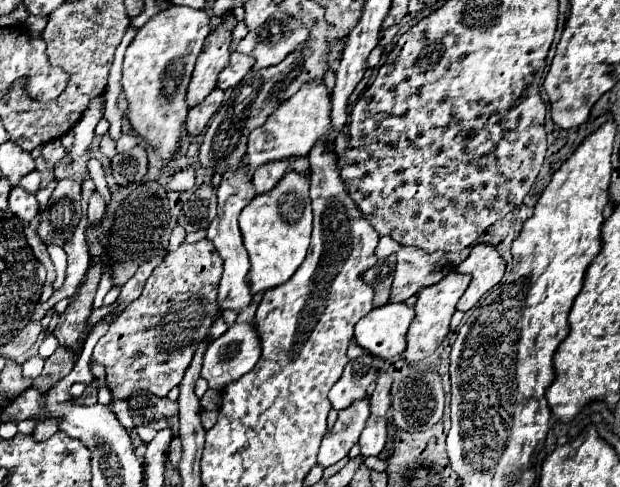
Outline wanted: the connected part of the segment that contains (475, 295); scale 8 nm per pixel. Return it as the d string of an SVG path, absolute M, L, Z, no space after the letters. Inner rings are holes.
M476 244L470 256L456 266L458 272L466 272L472 276L470 286L458 300L458 310L470 310L492 286L496 286L506 270L506 262L502 262L498 250L490 244Z

